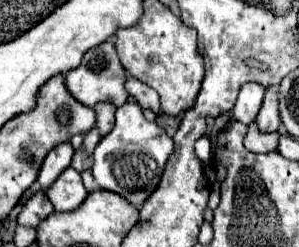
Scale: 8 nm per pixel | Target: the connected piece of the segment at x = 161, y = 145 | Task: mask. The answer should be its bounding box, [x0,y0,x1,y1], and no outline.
[92,103,174,207]

